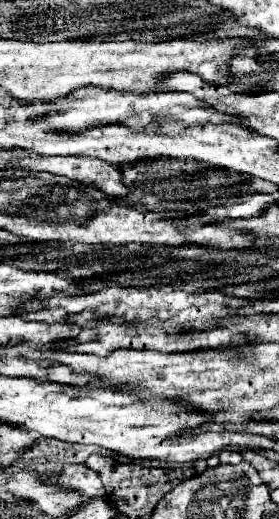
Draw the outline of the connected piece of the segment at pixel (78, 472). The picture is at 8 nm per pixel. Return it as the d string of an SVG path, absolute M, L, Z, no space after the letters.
M67 464L63 468L63 472L57 476L57 484L77 490L79 494L83 494L87 498L105 498L107 496L99 474L93 472L85 464Z

